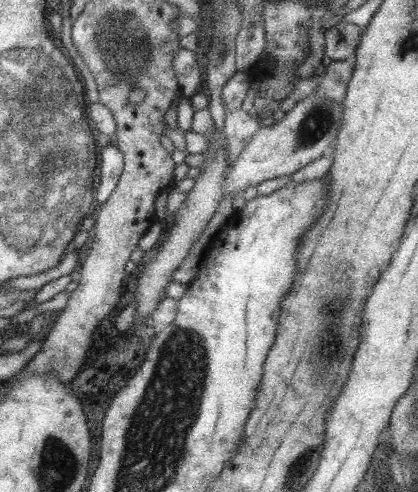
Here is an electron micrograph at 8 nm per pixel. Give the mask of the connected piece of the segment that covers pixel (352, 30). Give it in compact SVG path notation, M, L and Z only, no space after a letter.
M339 22L325 32L325 54L332 60L353 60L361 35L356 24Z

